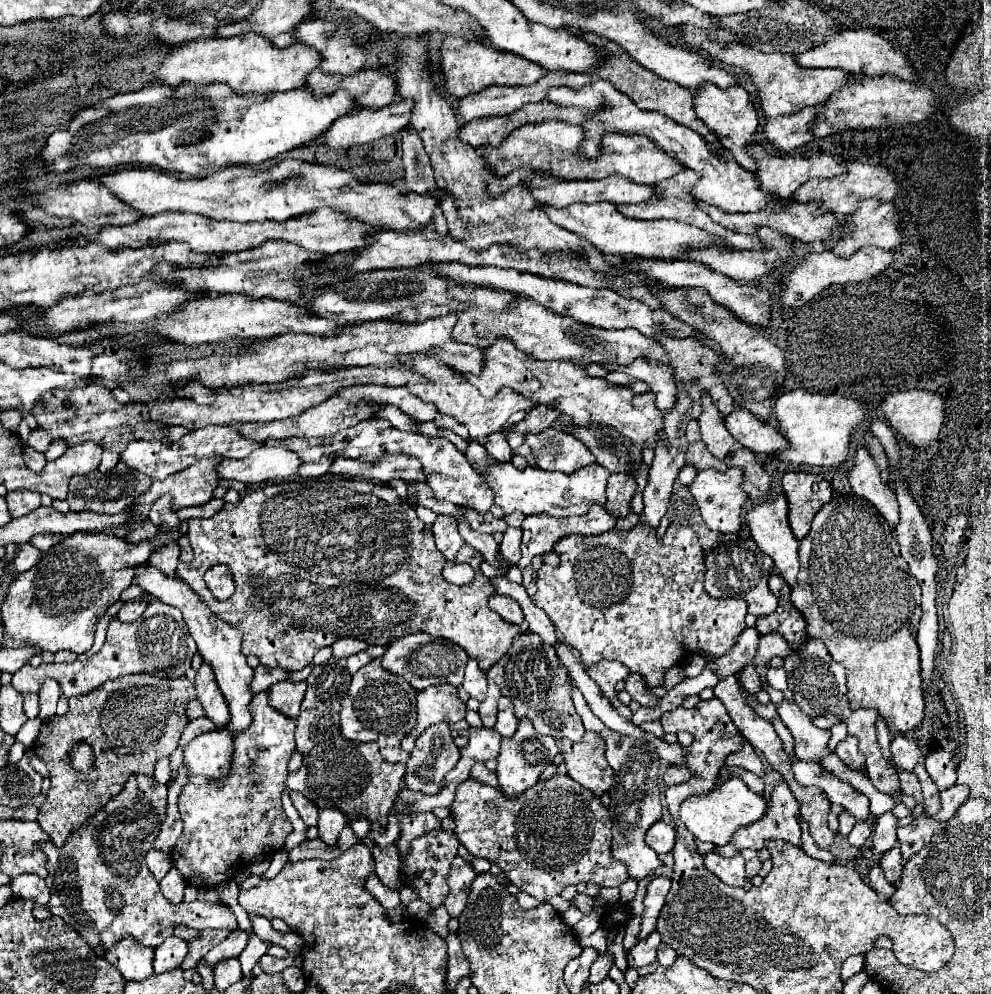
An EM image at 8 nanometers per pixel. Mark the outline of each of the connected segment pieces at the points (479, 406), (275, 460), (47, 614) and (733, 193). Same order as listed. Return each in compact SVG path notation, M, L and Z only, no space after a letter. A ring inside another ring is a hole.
M421 355L421 357L411 357L409 367L417 369L419 373L423 373L431 383L423 383L423 385L411 385L411 393L417 393L417 397L423 397L423 401L431 401L437 405L437 409L441 413L453 415L461 425L465 425L469 429L469 435L473 441L485 445L487 437L495 431L501 431L503 423L517 411L529 411L533 409L537 403L533 399L527 399L511 389L501 389L495 397L483 397L479 393L477 387L473 387L469 381L465 381L455 369L451 369L445 361L437 359L437 357L429 357L429 355Z
M259 447L245 459L221 459L219 475L247 485L277 484L292 479L303 461L285 447Z
M161 529L157 535L149 541L141 541L139 545L131 545L121 537L115 537L111 533L73 533L71 537L63 539L59 545L45 551L45 555L39 559L39 563L25 573L19 573L17 579L9 587L9 595L3 603L3 629L5 639L3 647L7 645L23 645L23 641L29 641L31 645L41 647L43 651L57 653L61 649L69 649L73 653L85 653L93 645L95 625L105 615L105 611L119 601L119 595L123 589L127 589L135 577L135 567L149 561L149 557L165 547L171 541L177 541L183 537L179 529Z
M597 81L593 85L587 85L583 89L567 89L567 87L553 87L547 97L551 101L555 101L557 105L577 105L577 107L587 107L587 109L597 109L601 105L611 103L605 111L595 113L595 117L591 121L585 121L585 141L581 145L581 153L585 157L597 157L597 141L599 137L603 137L605 131L619 131L619 133L639 133L639 135L647 135L655 145L659 145L659 149L663 149L665 153L669 153L671 157L677 157L677 161L683 161L687 167L691 167L693 171L701 173L701 181L691 189L693 197L699 201L707 201L709 205L719 207L721 211L727 213L751 213L751 211L779 211L785 209L787 205L793 203L793 197L779 197L775 193L767 193L761 189L759 181L753 177L751 171L743 169L735 157L727 151L723 157L715 157L711 153L711 149L707 149L707 143L691 129L685 129L683 125L677 125L675 121L671 121L669 117L663 117L663 113L655 113L655 111L643 111L639 109L629 97L623 97L623 93L619 93L611 83L607 81Z

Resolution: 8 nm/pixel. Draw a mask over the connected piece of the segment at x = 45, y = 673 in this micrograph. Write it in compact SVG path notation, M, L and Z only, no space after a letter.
M161 601L151 603L145 613L133 623L121 623L119 619L111 619L107 629L105 645L99 653L89 657L87 661L75 663L41 663L39 667L23 665L13 675L13 687L19 693L39 693L45 679L57 679L63 685L63 695L73 697L81 693L91 693L103 681L115 679L125 673L155 673L159 677L181 677L189 667L197 647L193 637L189 635L187 623L179 609L165 605Z

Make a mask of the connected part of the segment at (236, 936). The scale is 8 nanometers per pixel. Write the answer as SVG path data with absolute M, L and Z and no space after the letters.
M237 929L231 933L231 937L227 937L227 941L221 941L215 949L211 949L211 953L207 953L205 961L209 961L211 965L217 965L223 959L239 957L239 953L247 947L247 943L249 943L249 933Z

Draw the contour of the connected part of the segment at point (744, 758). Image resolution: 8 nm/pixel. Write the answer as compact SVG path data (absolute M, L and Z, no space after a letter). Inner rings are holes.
M743 741L739 751L729 753L727 759L725 759L725 765L729 765L729 767L743 767L747 771L753 771L757 777L763 775L763 763L761 763L759 755L755 753L755 749L751 747L749 741Z

